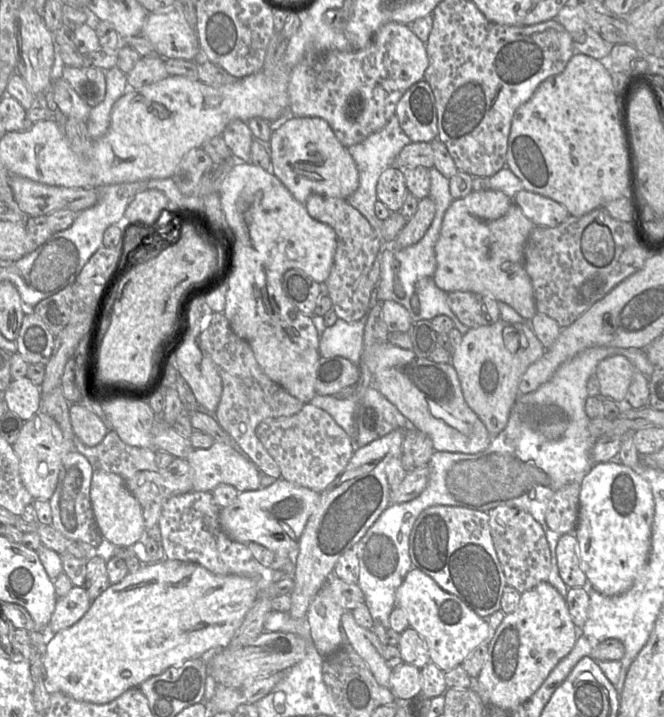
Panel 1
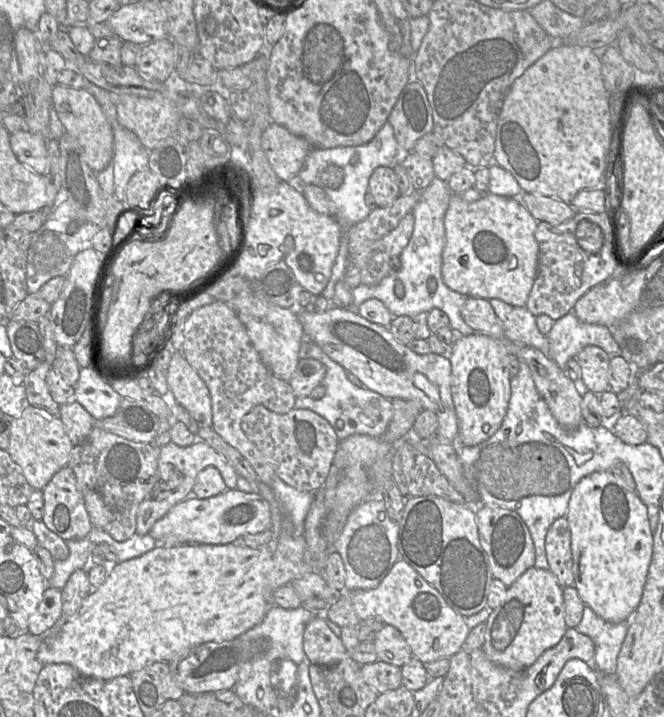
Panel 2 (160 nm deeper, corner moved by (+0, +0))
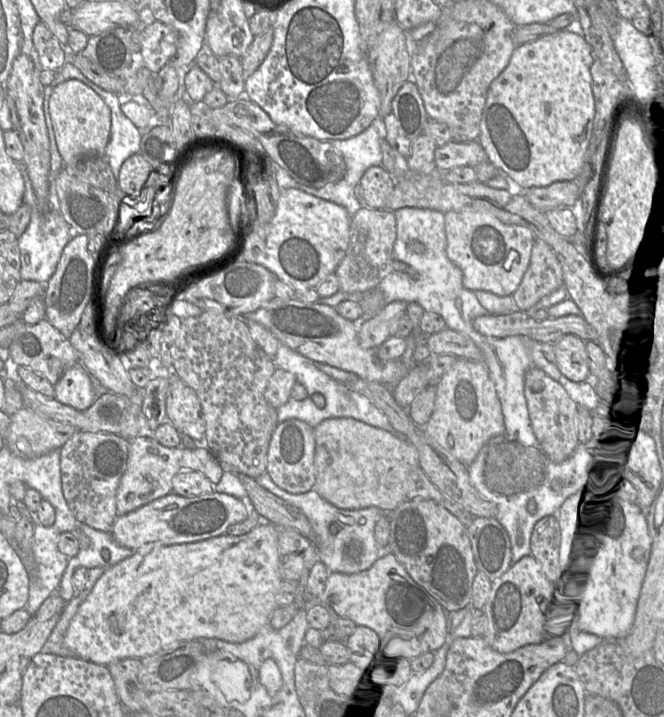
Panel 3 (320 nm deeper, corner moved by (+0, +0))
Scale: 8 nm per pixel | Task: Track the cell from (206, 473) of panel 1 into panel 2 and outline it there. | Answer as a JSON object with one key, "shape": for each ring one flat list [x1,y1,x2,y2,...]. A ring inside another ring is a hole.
{"shape":[[204,441,180,447,172,442,159,449,157,481,150,494,140,503,136,515,136,532,149,534,152,526,177,503,187,497,194,497,192,489,197,474,206,467,215,467,221,474,227,489,236,489,238,475,227,460]]}

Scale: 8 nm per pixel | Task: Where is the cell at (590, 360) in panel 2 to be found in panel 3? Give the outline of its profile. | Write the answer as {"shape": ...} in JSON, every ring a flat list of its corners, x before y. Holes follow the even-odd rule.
{"shape":[[566,334,554,343,555,365,559,371,574,382,590,378,586,341,574,334]]}

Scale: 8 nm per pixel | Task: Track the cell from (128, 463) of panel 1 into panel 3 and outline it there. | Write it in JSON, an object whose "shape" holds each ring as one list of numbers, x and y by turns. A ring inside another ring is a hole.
{"shape":[[77,431,60,449,64,498,75,518,96,530,112,531,118,517,116,493,127,469,129,440,108,432]]}

